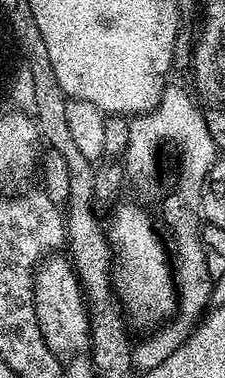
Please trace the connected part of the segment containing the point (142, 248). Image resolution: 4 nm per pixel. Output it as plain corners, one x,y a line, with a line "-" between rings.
120,204
113,208
118,207
113,212
113,221
107,224
107,237
115,261
112,273
116,295
126,317
134,325
161,324
172,312
174,315
178,311
177,285
166,241
165,244
161,241
160,234
153,229
152,218
139,205

